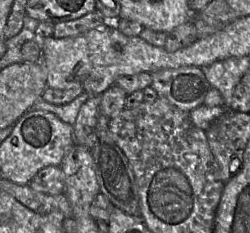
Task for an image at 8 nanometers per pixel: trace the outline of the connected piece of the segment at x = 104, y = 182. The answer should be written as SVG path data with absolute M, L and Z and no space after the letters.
M99 115L96 127L96 139L91 154L94 160L94 169L100 186L100 194L103 194L115 207L124 213L140 217L140 196L134 172L129 161L120 147L113 140L109 129L108 120L104 115Z

